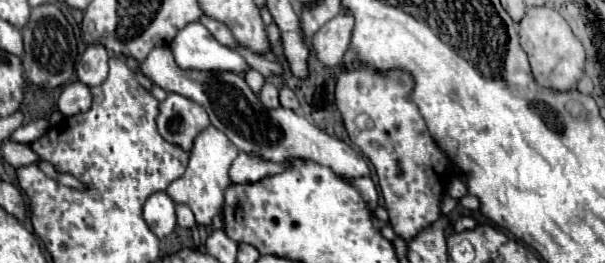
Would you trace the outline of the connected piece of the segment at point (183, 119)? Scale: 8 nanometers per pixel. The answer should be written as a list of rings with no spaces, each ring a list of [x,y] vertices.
[[[169,92],[163,102],[159,102],[159,116],[157,128],[159,134],[169,142],[185,152],[191,150],[195,136],[209,126],[209,116],[203,106],[195,104],[193,100]]]

